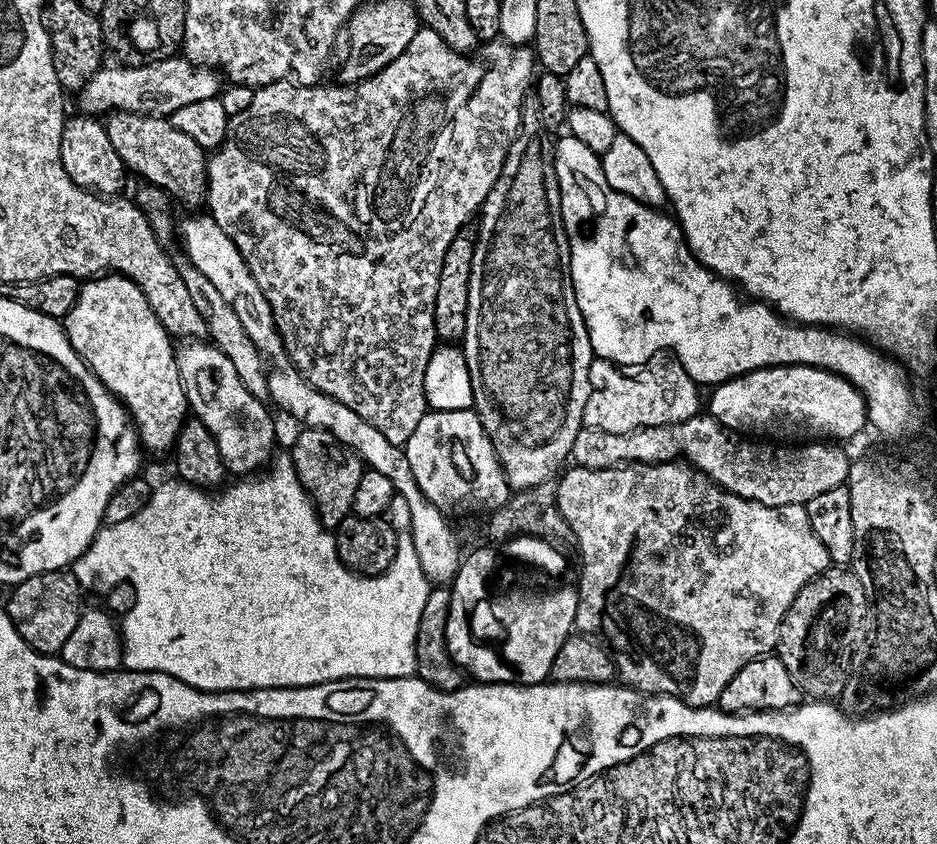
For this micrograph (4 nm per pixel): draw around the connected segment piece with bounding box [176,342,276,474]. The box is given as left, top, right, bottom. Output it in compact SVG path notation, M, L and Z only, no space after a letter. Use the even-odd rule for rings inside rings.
M181 344L184 345L176 348L176 365L191 415L199 418L206 430L214 434L214 442L218 442L220 456L229 473L259 473L269 463L267 460L271 458L272 447L276 444L276 424L268 413L269 405L261 397L250 394L246 386L242 386L242 378L238 378L234 362L230 362L230 358L226 358L226 354L222 354L222 350L215 344Z

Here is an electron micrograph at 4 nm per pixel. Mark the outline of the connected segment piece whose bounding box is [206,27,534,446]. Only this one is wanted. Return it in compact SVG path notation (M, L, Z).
M421 27L420 32L414 34L414 42L410 42L408 49L398 58L394 58L394 62L390 62L390 66L386 66L382 71L370 78L359 80L354 85L324 88L325 86L305 86L302 84L293 84L291 80L279 80L273 84L267 84L266 86L255 89L252 94L250 106L246 106L246 110L242 114L229 119L228 134L224 138L224 143L211 153L208 160L207 211L210 213L212 221L218 226L222 226L222 230L226 230L226 234L238 246L238 250L242 254L242 258L250 266L250 270L254 274L258 286L262 286L262 290L270 302L272 313L276 319L276 329L279 330L280 337L284 339L284 350L288 353L289 361L296 365L296 369L307 380L313 381L321 392L325 392L327 396L332 396L338 402L350 406L350 410L354 410L359 416L366 418L366 422L370 422L370 426L382 430L382 434L386 434L386 438L390 438L390 442L394 442L395 444L401 446L407 444L410 434L414 434L414 429L418 427L418 422L422 422L424 413L428 408L428 399L424 396L424 375L426 374L426 366L430 362L432 353L438 347L438 337L436 335L436 327L434 326L434 294L438 294L438 274L442 270L442 258L446 254L450 242L454 242L454 238L461 235L463 228L460 227L472 215L473 219L479 213L480 207L484 205L486 194L490 194L490 190L502 170L506 154L510 150L513 140L516 139L518 133L521 131L522 113L526 108L526 105L524 105L524 95L527 92L529 95L530 89L534 84L532 64L534 68L534 52L531 47L509 44L503 39L497 38L481 43L471 54L465 54L455 52L441 36L434 34L434 30Z

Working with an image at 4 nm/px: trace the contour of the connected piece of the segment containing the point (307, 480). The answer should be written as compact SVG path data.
M304 428L296 436L290 463L296 469L296 476L304 491L312 497L316 516L321 524L334 530L346 517L353 515L354 490L358 490L358 478L366 471L365 465L355 452L337 444L334 434L317 428Z

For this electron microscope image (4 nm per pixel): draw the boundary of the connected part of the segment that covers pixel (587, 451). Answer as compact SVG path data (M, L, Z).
M697 414L691 416L686 422L681 424L667 424L666 426L650 426L649 428L635 428L630 430L626 434L610 434L606 430L598 430L597 428L589 428L587 426L581 426L578 430L578 438L574 438L574 446L572 447L571 459L575 461L579 467L582 468L619 468L622 464L665 464L671 460L680 460L683 458L692 467L696 468L700 472L705 472L711 480L719 486L719 488L725 488L727 492L733 492L735 496L741 496L747 500L753 500L759 504L765 504L766 506L786 506L787 504L803 504L808 505L810 498L816 497L818 494L824 493L826 490L834 490L835 488L843 488L849 483L848 475L853 466L853 461L848 460L848 456L843 452L841 445L836 442L804 442L801 448L787 448L786 445L780 444L775 448L775 443L761 442L756 438L749 438L747 435L734 432L732 429L722 426L722 422L718 422L710 414Z

